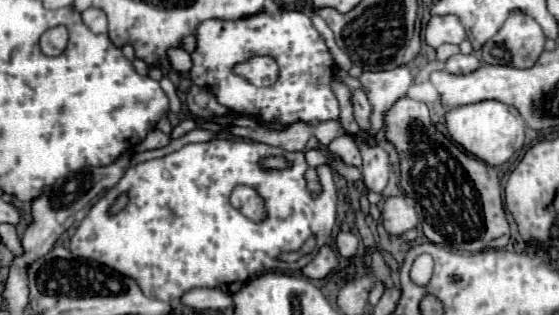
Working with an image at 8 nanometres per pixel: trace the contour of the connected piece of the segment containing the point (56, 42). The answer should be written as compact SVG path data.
M55 27L55 29L43 33L41 51L45 55L49 55L49 57L61 55L65 47L67 47L67 29L65 27Z

